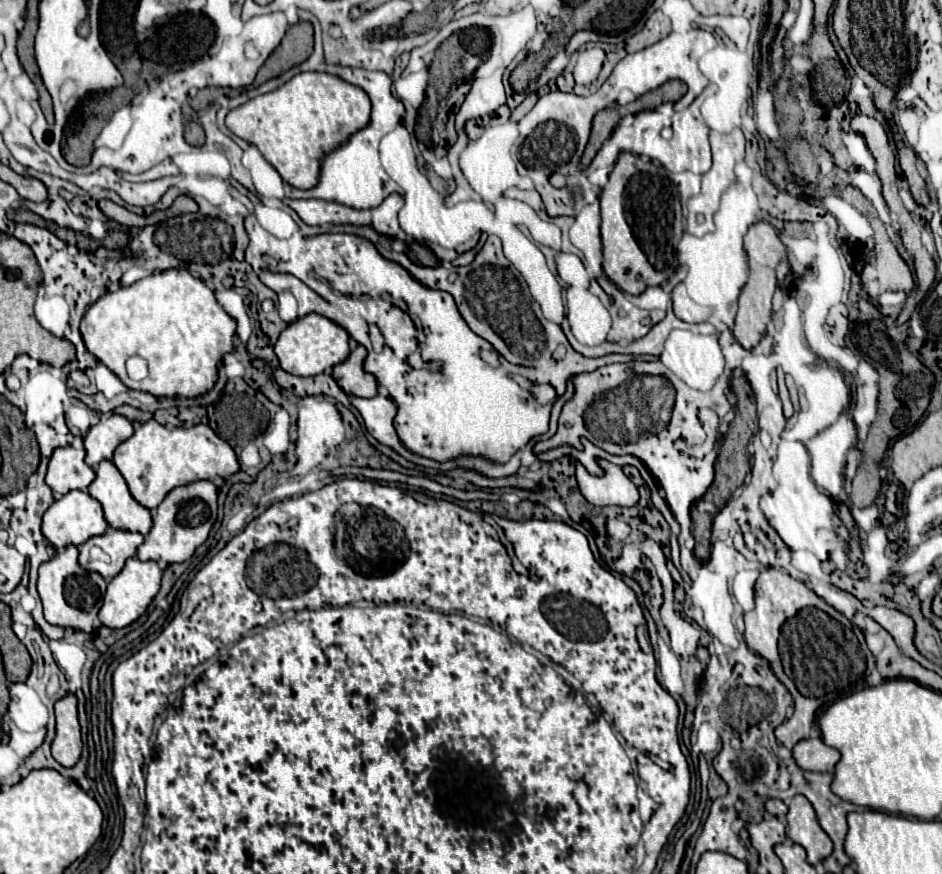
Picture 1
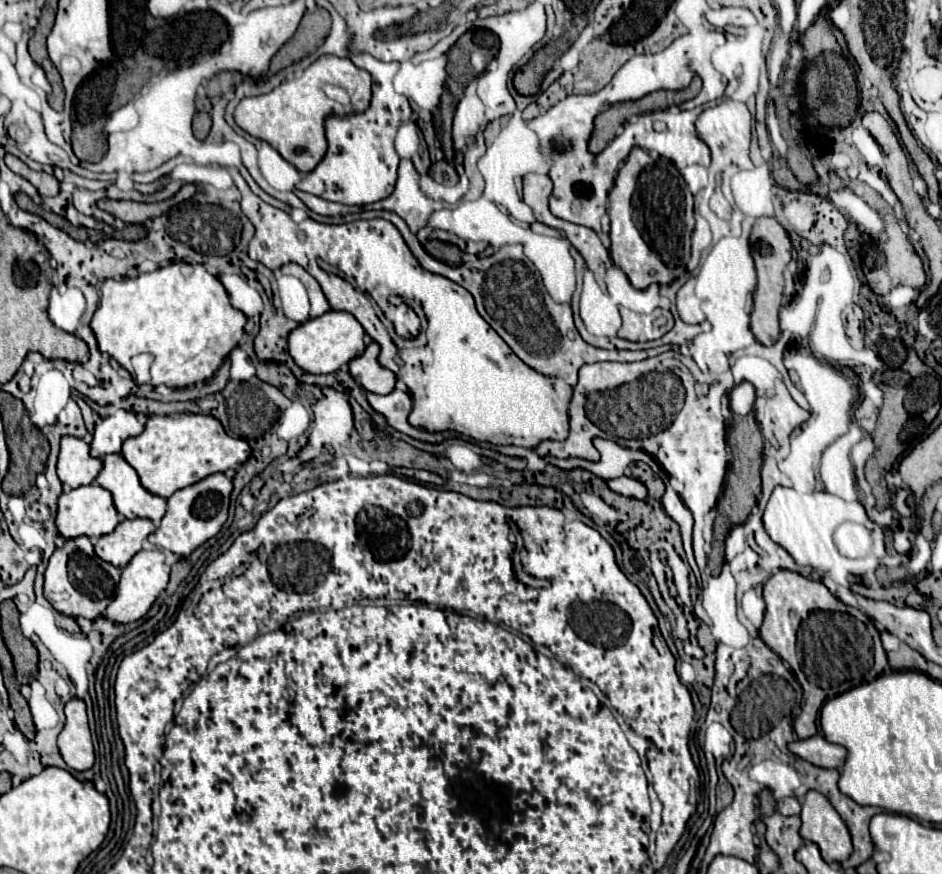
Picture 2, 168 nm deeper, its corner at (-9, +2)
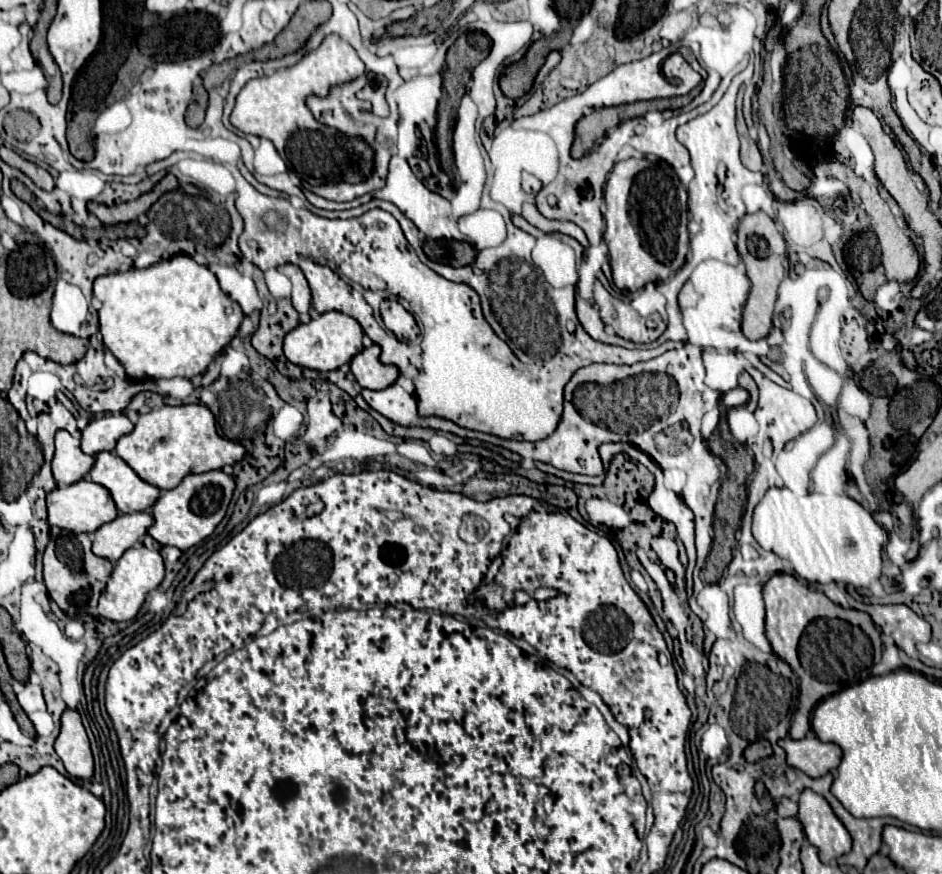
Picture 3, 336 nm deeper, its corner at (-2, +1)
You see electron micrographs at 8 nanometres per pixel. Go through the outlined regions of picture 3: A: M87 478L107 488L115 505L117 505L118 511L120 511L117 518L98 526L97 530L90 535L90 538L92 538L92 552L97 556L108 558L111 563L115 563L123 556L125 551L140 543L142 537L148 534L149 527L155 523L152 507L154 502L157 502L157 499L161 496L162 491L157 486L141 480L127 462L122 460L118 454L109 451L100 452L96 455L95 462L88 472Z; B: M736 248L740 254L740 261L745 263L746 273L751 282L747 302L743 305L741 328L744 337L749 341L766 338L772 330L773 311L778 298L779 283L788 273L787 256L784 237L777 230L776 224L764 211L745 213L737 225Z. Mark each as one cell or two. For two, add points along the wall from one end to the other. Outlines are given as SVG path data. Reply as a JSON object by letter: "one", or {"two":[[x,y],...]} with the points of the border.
{"A":{"two":[[151,509],[135,511],[120,513]]},"B":"one"}

